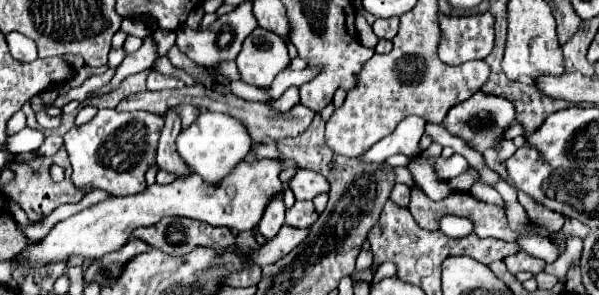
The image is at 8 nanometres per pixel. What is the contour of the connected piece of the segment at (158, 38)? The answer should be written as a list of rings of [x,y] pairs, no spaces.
[[[157,29],[153,32],[153,42],[157,44],[157,58],[161,58],[169,48],[175,45],[176,33],[174,31],[167,31]]]

